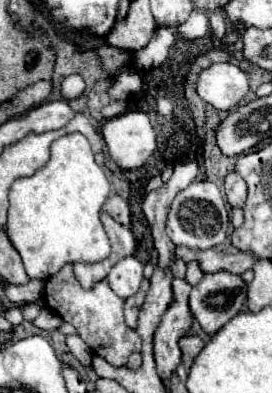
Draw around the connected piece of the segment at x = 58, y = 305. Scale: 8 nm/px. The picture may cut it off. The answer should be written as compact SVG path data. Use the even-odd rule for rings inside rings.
M67 264L45 282L45 304L65 322L75 326L77 334L93 354L105 358L115 368L125 366L129 354L141 350L139 334L131 330L123 320L123 300L109 288L107 280L97 282L91 290L83 290L73 274L73 266Z

